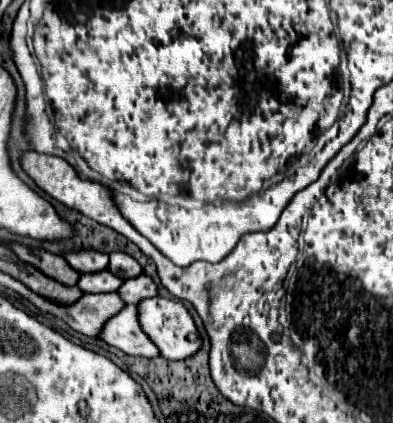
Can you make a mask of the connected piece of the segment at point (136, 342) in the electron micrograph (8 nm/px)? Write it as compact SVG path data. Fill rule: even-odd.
M124 305L120 313L110 317L100 331L100 339L124 351L126 355L138 355L138 357L160 355L156 351L156 345L150 345L148 337L144 337L144 331L136 323L136 305Z

